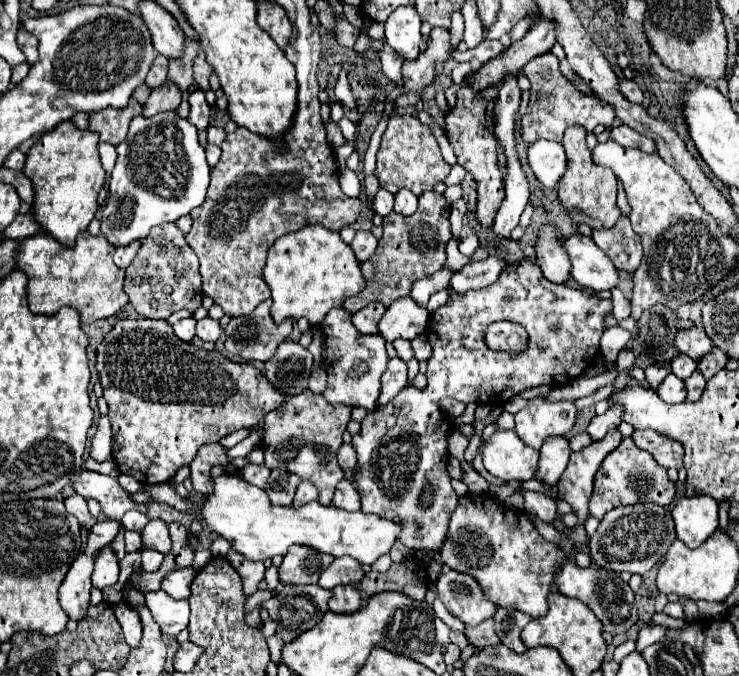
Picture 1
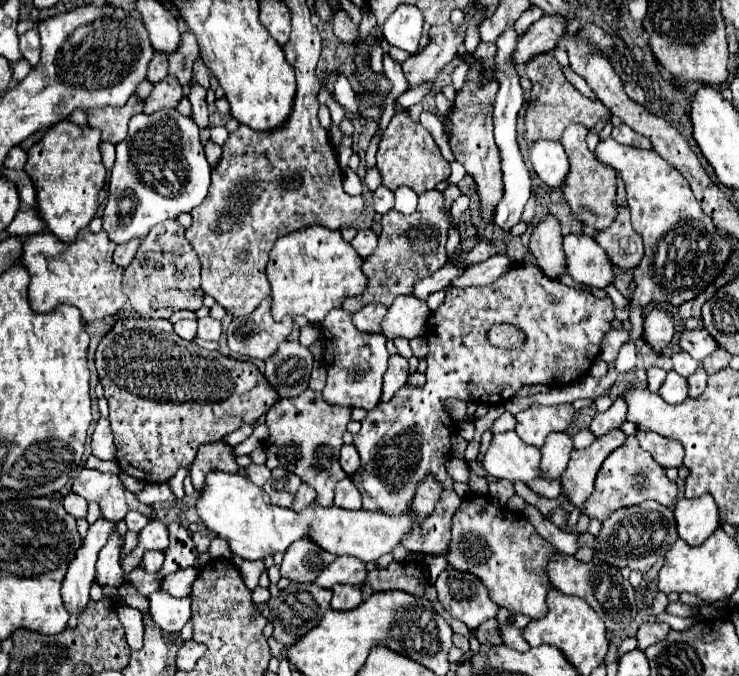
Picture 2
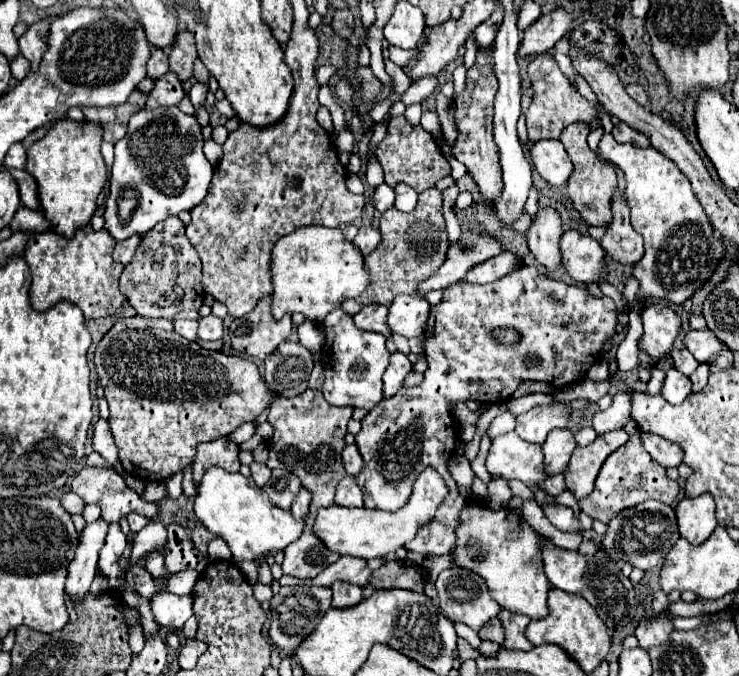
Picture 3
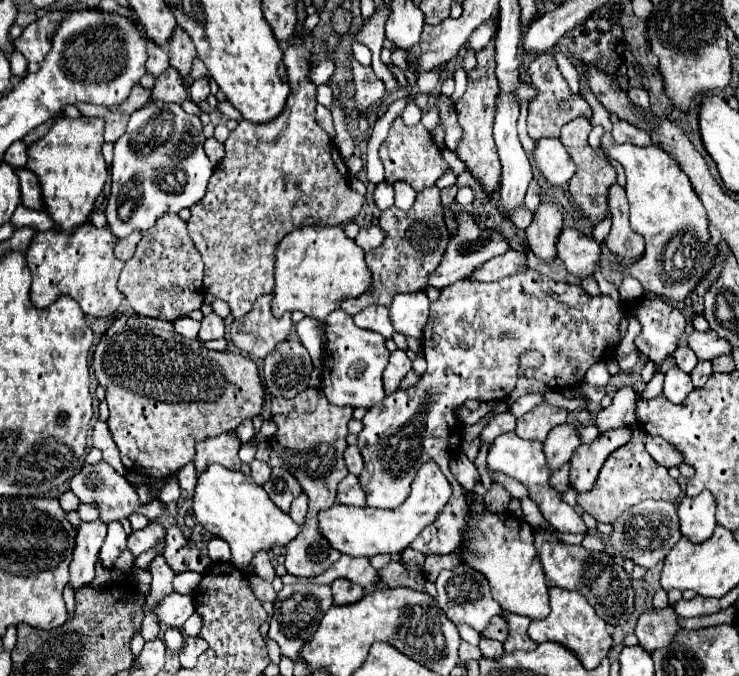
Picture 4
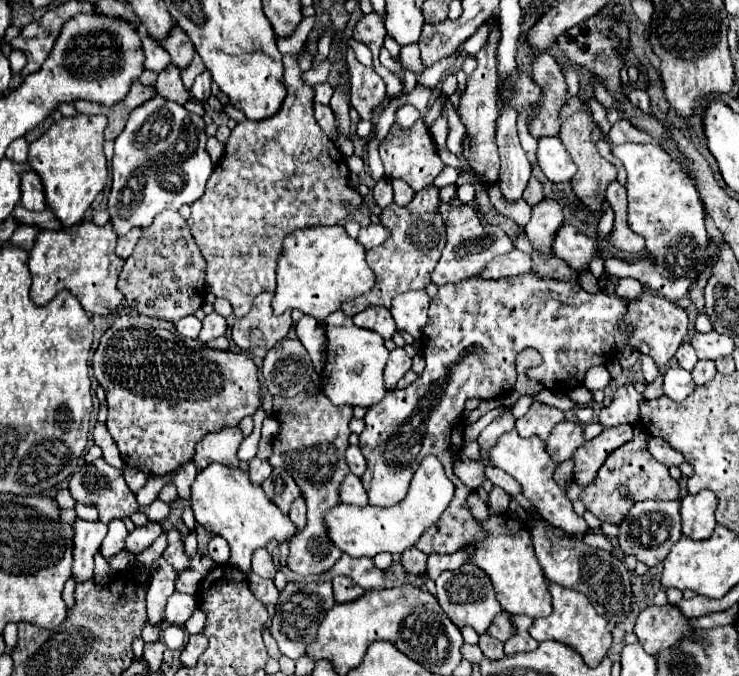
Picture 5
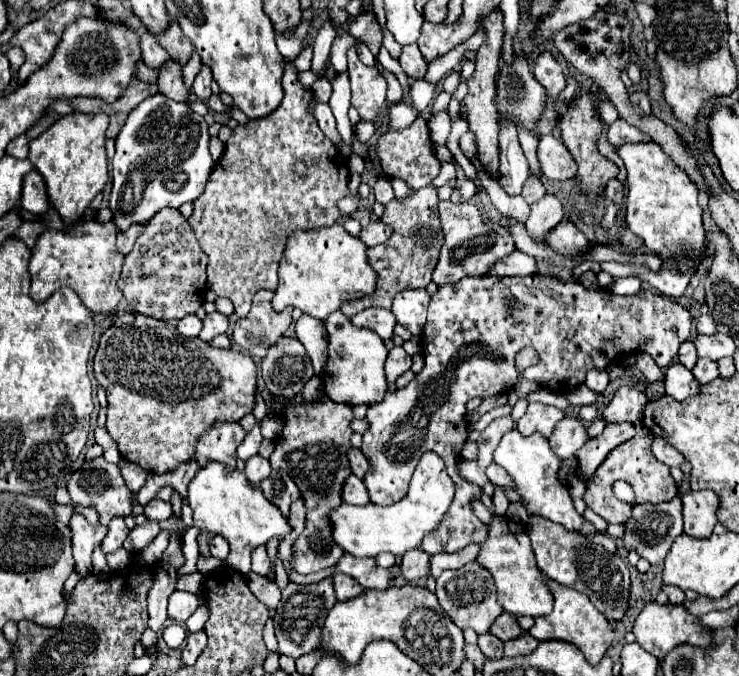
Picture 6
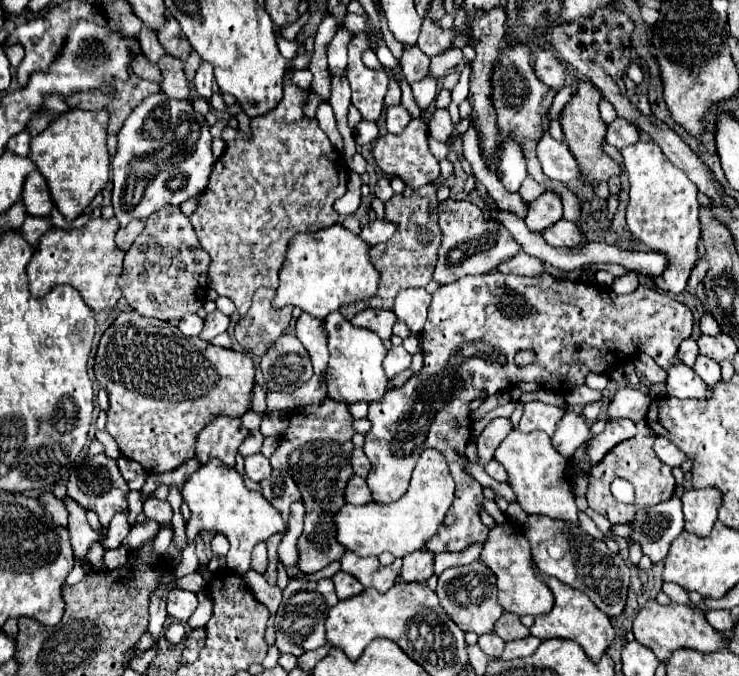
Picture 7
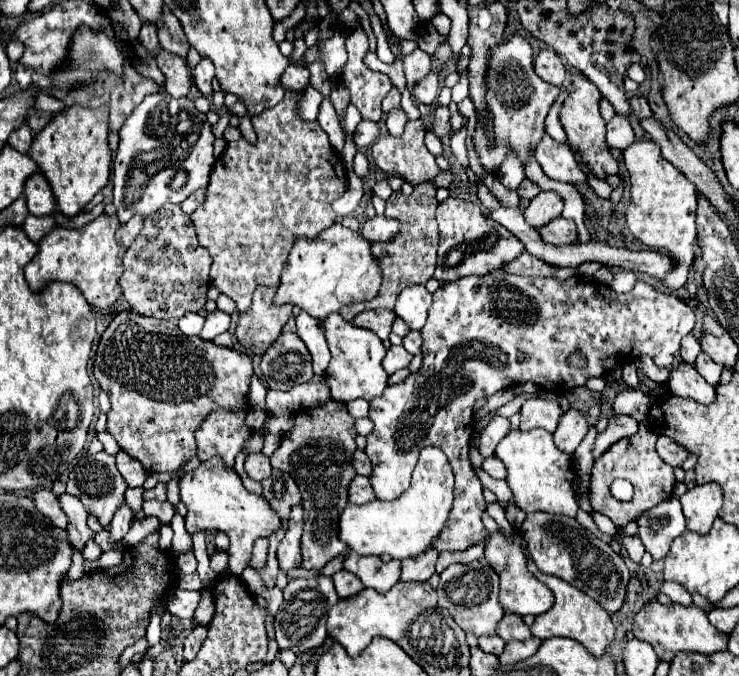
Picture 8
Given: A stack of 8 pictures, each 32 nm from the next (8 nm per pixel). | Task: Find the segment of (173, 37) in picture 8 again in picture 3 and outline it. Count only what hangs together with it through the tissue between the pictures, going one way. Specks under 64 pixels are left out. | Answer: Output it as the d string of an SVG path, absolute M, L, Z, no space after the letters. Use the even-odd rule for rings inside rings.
M180 30L176 34L176 40L174 40L168 56L170 56L170 70L176 72L182 82L188 80L192 76L192 64L198 56L192 34L186 30Z

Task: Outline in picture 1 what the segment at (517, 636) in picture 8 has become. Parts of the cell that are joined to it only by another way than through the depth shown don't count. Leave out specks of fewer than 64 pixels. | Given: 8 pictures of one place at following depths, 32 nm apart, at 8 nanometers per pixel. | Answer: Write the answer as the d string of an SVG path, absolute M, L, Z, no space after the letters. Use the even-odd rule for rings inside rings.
M484 620L484 622L478 624L476 628L466 628L466 638L468 638L474 646L478 646L478 648L500 644L500 638L498 638L498 634L496 634L496 630L494 630L494 622L492 622L492 620Z

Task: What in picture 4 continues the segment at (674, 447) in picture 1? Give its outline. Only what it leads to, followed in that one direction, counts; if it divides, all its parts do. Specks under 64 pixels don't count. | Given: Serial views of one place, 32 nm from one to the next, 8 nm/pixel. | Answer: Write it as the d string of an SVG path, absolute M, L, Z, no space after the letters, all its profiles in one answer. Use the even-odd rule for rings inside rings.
M646 436L646 450L654 456L654 460L666 468L672 468L672 466L680 466L682 464L682 454L672 446L668 444L664 438L660 436Z

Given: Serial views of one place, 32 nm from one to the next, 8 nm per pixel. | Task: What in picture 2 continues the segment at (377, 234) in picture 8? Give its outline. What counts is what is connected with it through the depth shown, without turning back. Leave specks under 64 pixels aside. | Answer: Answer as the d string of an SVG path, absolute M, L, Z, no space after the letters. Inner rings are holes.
M372 228L358 230L356 238L352 240L352 246L354 246L354 250L356 250L356 252L358 252L362 258L370 256L370 254L374 252L376 244L378 244L378 236L376 236L376 232L374 232Z

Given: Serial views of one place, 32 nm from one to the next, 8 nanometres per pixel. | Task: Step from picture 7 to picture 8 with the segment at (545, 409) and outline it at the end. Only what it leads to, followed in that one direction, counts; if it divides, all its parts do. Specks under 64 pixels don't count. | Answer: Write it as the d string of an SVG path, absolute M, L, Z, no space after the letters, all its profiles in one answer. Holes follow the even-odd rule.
M530 398L520 408L520 430L546 428L548 432L554 432L560 414L562 410L558 402L550 402L544 398Z

